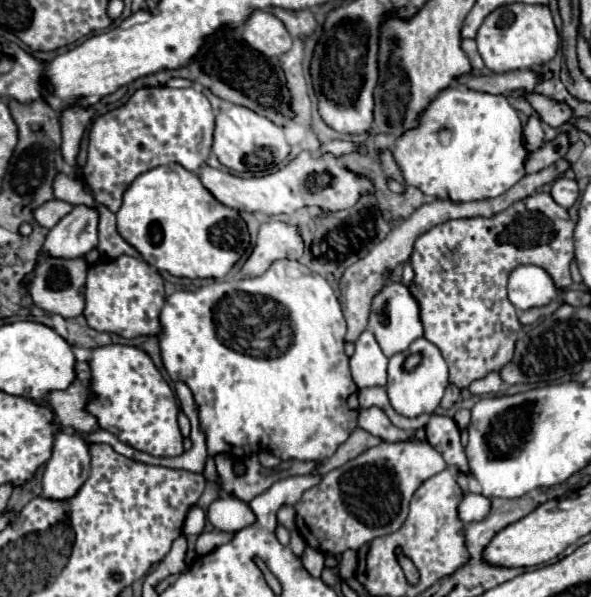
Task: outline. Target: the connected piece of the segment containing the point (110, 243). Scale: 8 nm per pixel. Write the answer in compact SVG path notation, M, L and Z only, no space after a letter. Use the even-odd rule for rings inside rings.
M100 207L100 225L98 225L98 251L102 259L116 259L120 255L134 255L138 257L138 251L128 245L116 231L116 217L110 209Z

